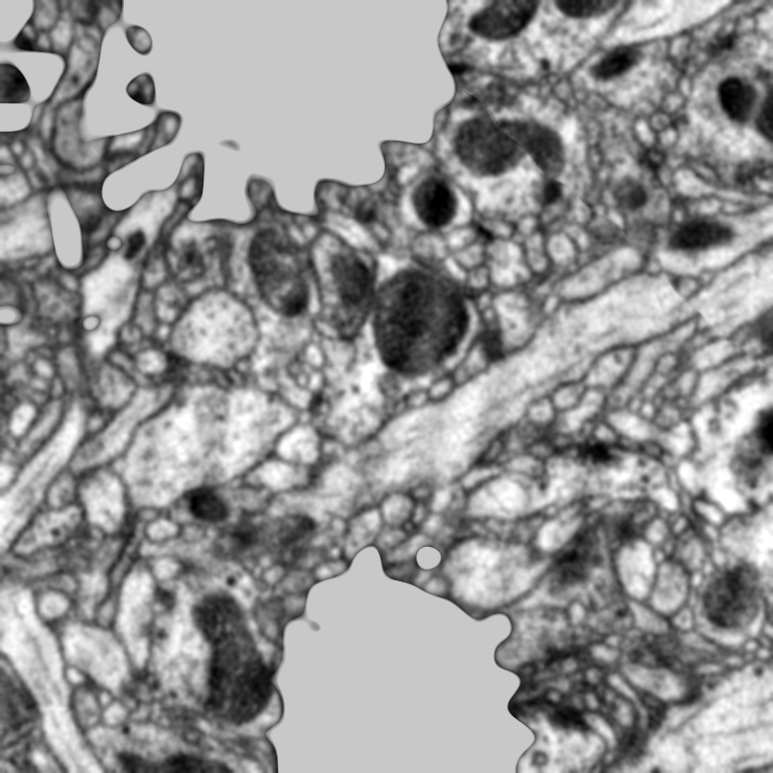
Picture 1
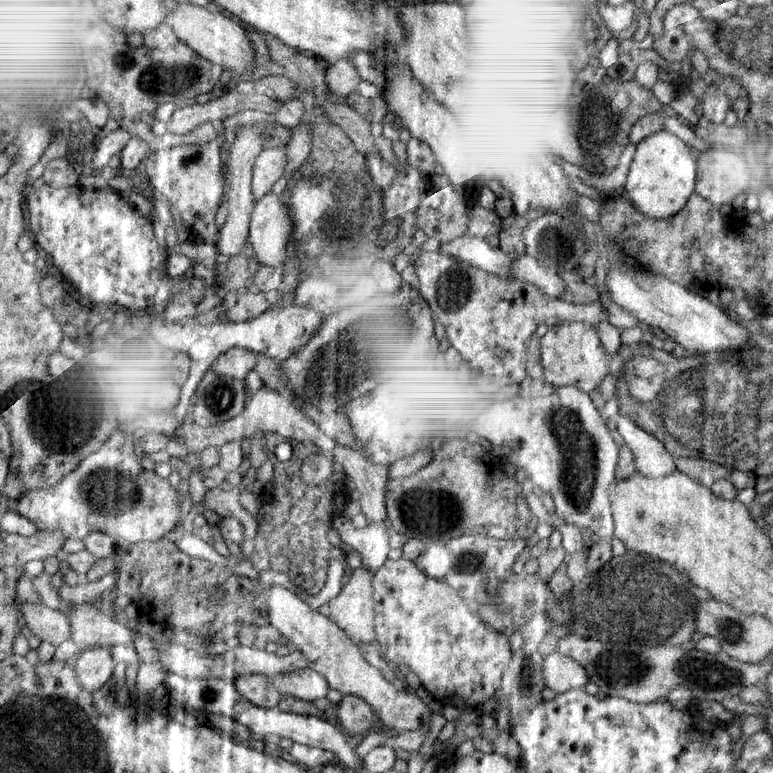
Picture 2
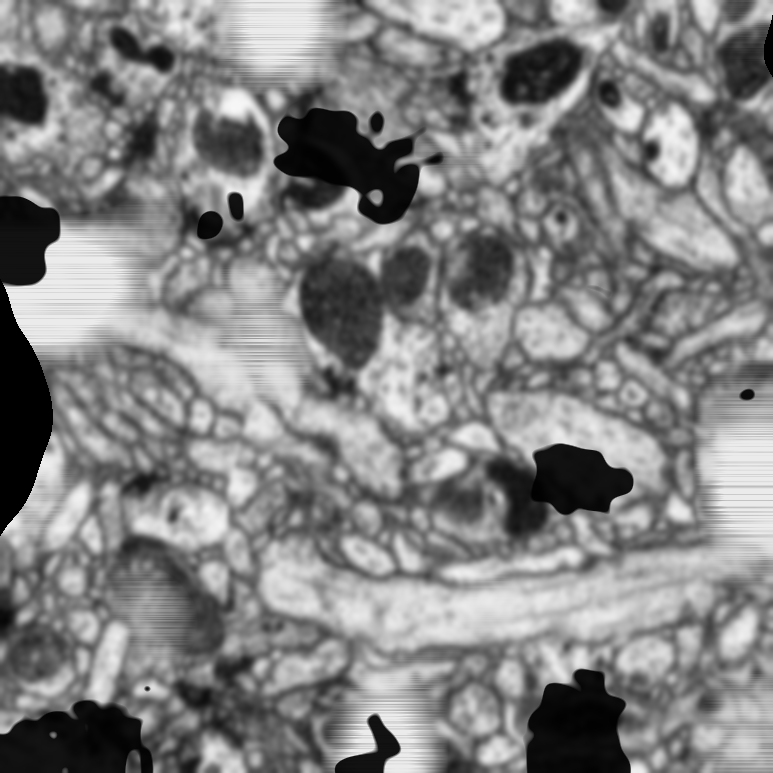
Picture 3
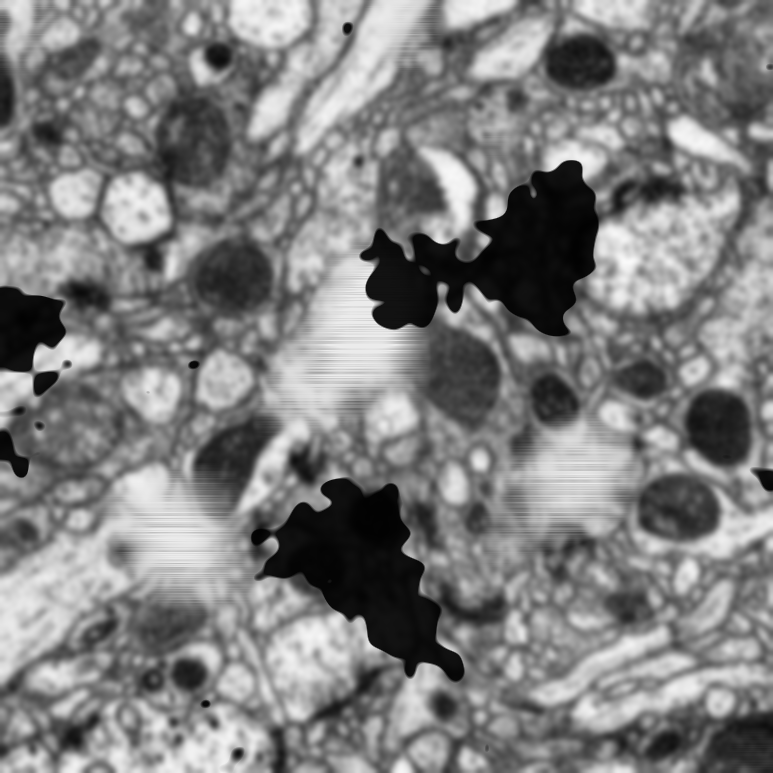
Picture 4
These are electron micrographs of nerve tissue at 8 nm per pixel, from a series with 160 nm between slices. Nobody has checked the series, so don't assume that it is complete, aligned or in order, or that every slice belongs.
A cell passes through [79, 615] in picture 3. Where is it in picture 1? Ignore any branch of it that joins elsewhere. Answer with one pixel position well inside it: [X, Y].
[670, 591]

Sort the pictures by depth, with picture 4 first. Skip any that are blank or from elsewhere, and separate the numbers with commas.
4, 2, 3, 1

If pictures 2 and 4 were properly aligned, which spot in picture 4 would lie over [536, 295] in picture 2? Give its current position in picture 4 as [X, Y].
[253, 323]

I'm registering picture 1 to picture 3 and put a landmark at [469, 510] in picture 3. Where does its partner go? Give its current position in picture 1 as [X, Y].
[290, 520]

